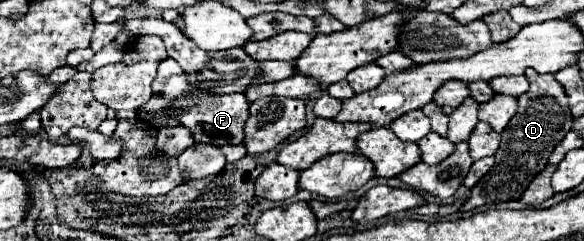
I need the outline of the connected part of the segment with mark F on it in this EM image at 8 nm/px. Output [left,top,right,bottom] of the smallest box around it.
[139,59,249,147]

